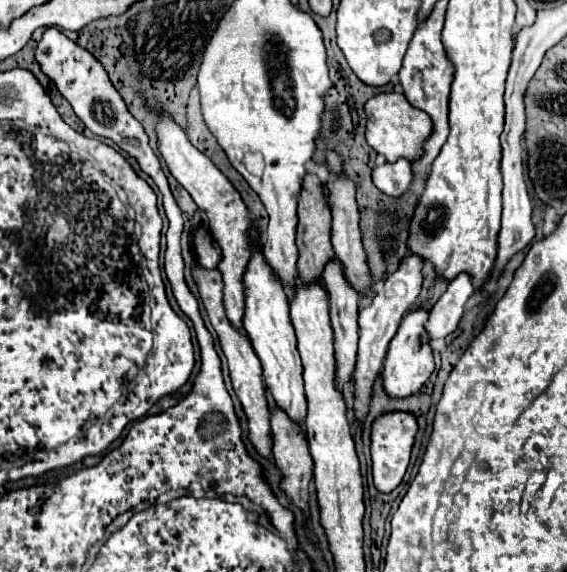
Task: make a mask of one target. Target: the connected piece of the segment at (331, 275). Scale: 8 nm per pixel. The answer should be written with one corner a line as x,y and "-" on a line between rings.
331,260
323,272
323,280
329,292
329,316
331,316
331,328
335,334
335,386
337,390
343,390
343,386
351,380
351,374
355,370
355,358
357,358
357,338
359,338
359,324
357,324
357,300
359,294
347,284
345,276
343,276
343,266
339,260

